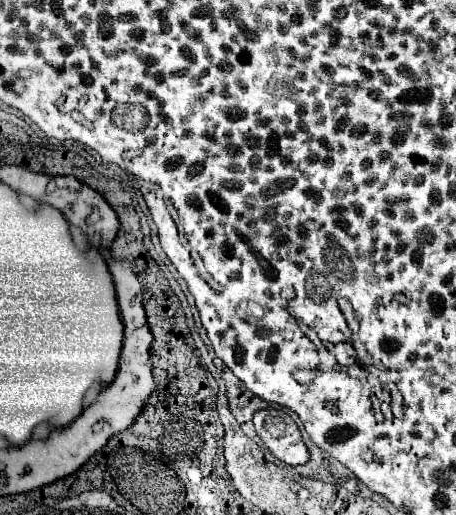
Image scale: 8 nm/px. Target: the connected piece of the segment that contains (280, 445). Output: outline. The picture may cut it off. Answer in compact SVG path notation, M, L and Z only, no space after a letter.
M273 406L267 410L259 410L253 422L257 434L273 456L291 466L305 464L309 460L309 450L301 438L301 432L295 420L289 418L285 410Z

